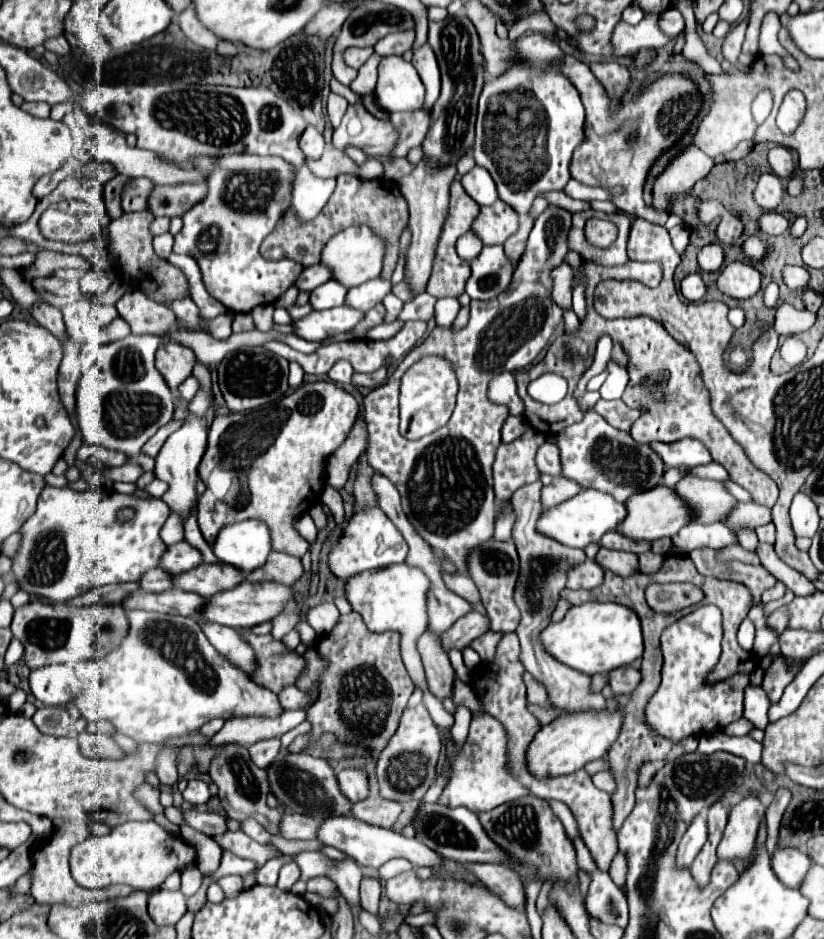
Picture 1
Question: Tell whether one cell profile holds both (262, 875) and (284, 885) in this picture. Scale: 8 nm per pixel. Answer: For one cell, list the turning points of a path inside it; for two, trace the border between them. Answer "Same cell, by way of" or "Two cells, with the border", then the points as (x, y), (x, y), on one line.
Two cells, with the border (277, 886), (279, 880), (279, 871), (281, 871), (281, 867), (283, 867), (283, 865), (285, 865), (287, 862), (293, 862), (294, 860)

